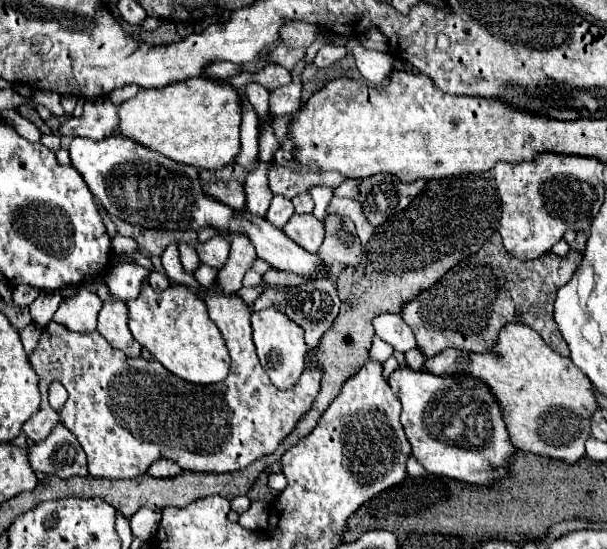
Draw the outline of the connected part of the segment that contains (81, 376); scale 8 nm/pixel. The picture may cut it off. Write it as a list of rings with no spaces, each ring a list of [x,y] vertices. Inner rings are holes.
[[[209,287],[207,297],[205,297],[205,303],[207,303],[207,309],[209,309],[209,317],[211,317],[213,323],[219,327],[221,337],[223,337],[223,341],[227,341],[227,349],[229,349],[229,355],[231,355],[231,371],[229,371],[227,379],[221,383],[221,393],[223,393],[221,397],[203,397],[203,385],[193,385],[193,383],[187,383],[187,381],[175,377],[173,373],[169,373],[169,371],[167,371],[161,363],[157,363],[157,361],[145,361],[145,359],[141,359],[141,357],[137,357],[137,359],[127,357],[123,351],[113,349],[97,331],[75,333],[75,331],[71,331],[71,329],[67,329],[67,327],[63,327],[63,325],[51,321],[51,323],[43,329],[41,339],[39,339],[39,345],[37,345],[37,347],[33,349],[33,353],[29,355],[29,363],[35,367],[35,371],[37,371],[37,375],[39,375],[41,407],[39,407],[39,411],[37,411],[29,421],[25,421],[25,425],[23,425],[25,435],[27,435],[31,441],[37,443],[37,441],[47,439],[49,433],[51,433],[51,429],[53,429],[55,425],[63,423],[63,425],[79,439],[81,447],[85,449],[85,453],[87,453],[87,457],[89,457],[89,463],[111,463],[109,457],[113,457],[113,463],[125,463],[125,471],[127,471],[127,473],[133,473],[133,477],[143,475],[143,473],[147,471],[147,467],[149,467],[153,461],[159,459],[159,455],[161,455],[161,457],[167,457],[167,459],[171,459],[171,461],[175,461],[175,463],[179,463],[183,469],[189,469],[189,471],[231,473],[231,471],[239,471],[239,469],[251,465],[255,459],[259,459],[259,457],[263,457],[263,455],[273,453],[273,451],[279,447],[279,443],[287,437],[287,433],[291,433],[291,429],[295,429],[295,423],[299,421],[299,417],[301,417],[303,413],[307,413],[307,409],[311,409],[311,405],[313,405],[313,401],[315,401],[315,397],[317,397],[317,393],[319,393],[319,381],[321,381],[323,369],[321,369],[321,365],[319,365],[317,361],[311,361],[311,359],[309,359],[307,365],[305,365],[305,369],[303,369],[301,379],[299,379],[291,389],[285,389],[285,391],[277,389],[277,387],[271,383],[271,379],[267,377],[267,373],[263,371],[263,367],[261,367],[261,363],[259,363],[259,359],[257,359],[255,345],[253,345],[253,341],[251,341],[251,311],[249,311],[247,303],[241,301],[239,297],[235,297],[235,295],[221,295],[221,293],[215,293],[215,287]],[[53,381],[59,381],[59,383],[69,391],[69,399],[65,401],[65,405],[61,407],[61,411],[55,411],[53,407],[49,407],[49,401],[47,401],[47,391],[49,391],[49,385],[51,385]]]

